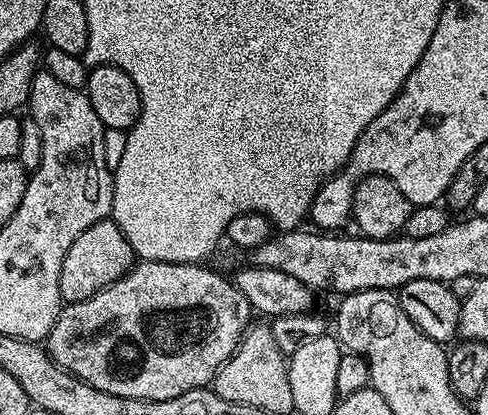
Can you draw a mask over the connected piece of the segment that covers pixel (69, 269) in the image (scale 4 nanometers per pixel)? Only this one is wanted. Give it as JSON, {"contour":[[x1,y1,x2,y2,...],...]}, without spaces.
{"contour":[[108,219,93,223,93,227,81,231,81,235,73,239,73,247,69,247,65,263,61,263,61,295,64,302,89,299,97,291,124,277,132,264,133,254,129,247,129,239,125,239,115,222]]}

